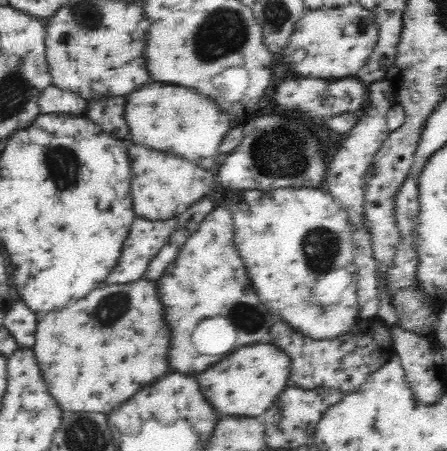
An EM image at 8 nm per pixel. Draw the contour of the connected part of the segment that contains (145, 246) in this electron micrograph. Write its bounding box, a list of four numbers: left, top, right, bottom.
[104,216,178,284]

